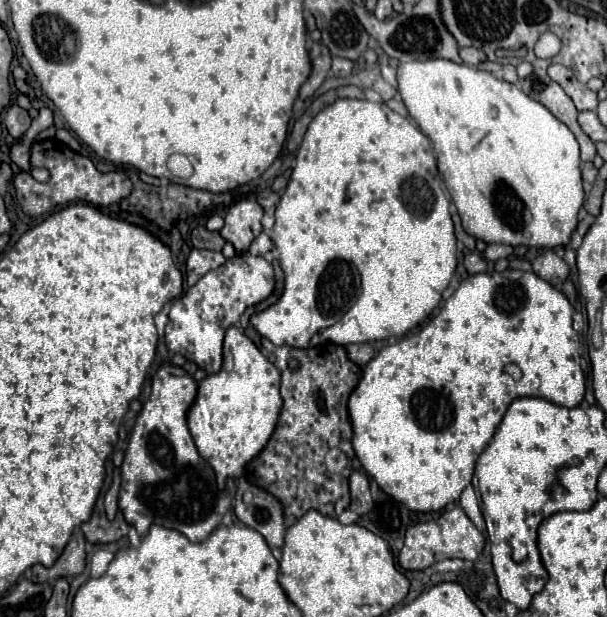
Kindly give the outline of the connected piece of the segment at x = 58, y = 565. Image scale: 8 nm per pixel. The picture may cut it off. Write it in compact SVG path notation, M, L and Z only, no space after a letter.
M73 537L53 567L41 567L41 565L33 567L33 575L35 575L33 579L37 583L43 583L43 581L59 579L59 577L79 575L83 567L85 567L85 543L83 539Z

